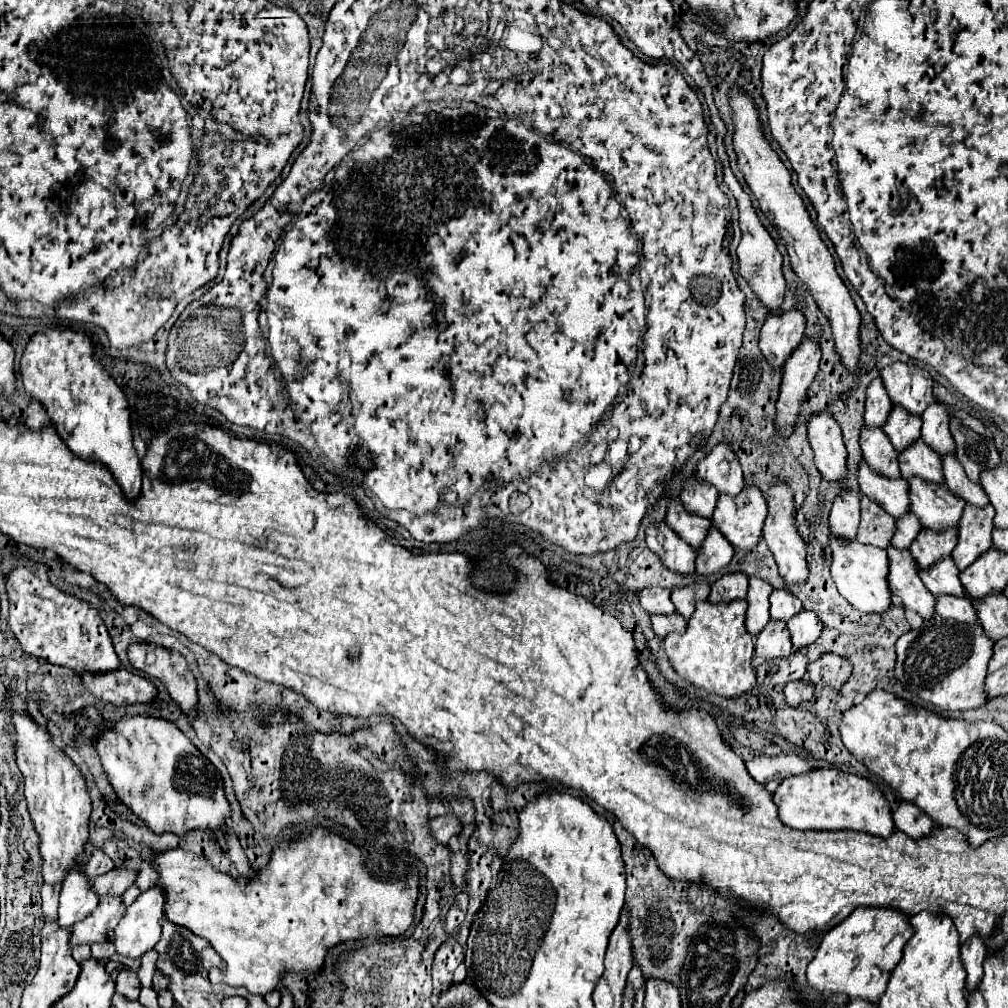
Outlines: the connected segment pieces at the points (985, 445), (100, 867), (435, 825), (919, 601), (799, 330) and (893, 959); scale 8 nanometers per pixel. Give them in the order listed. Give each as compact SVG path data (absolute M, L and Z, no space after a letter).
M950 417L950 433L956 443L956 457L972 483L978 483L980 471L1000 465L1000 457L994 443L968 429L960 419Z
M96 849L96 851L92 853L92 857L82 865L82 871L84 871L90 879L94 879L94 877L110 871L112 867L114 867L114 861L112 861L102 849Z
M450 813L450 815L442 815L442 817L436 817L434 821L430 821L430 829L432 829L432 835L434 835L440 843L448 845L450 837L462 833L462 823L458 821L456 815Z
M888 545L886 553L890 563L890 591L902 599L904 607L918 611L924 619L930 619L934 615L934 595L930 595L922 579L918 579L918 565L912 559L910 551Z
M798 309L768 313L760 331L760 349L766 361L782 367L804 337L806 317Z
M858 907L820 941L816 957L808 965L808 983L822 995L844 993L878 1003L892 969L902 959L906 939L914 935L910 917L892 907Z

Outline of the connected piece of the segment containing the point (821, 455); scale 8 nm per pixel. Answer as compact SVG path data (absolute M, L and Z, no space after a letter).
M830 413L810 415L806 421L808 441L814 451L816 467L826 481L838 481L846 475L846 447L840 425Z

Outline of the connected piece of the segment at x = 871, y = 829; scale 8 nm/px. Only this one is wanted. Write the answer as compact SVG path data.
M814 769L804 775L786 777L774 793L778 817L792 829L858 829L872 835L894 833L894 821L882 791L864 777L836 769Z

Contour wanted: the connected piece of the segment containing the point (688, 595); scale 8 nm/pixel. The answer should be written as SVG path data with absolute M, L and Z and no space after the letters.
M692 583L686 587L674 587L672 589L672 601L676 605L676 611L680 615L684 615L686 619L690 619L690 615L694 613L694 605L698 599L706 599L710 593L710 585L708 583Z

